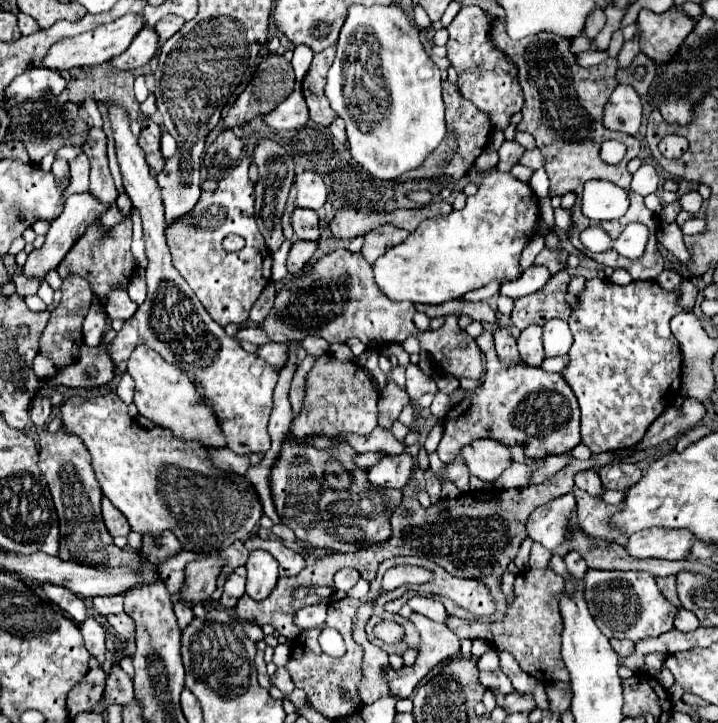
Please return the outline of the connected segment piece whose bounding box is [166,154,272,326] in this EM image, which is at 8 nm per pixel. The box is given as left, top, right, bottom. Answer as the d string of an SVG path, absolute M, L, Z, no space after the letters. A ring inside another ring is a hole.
M246 154L240 164L218 182L214 192L202 192L196 210L192 210L188 218L182 218L176 226L166 228L172 264L220 326L246 322L250 308L270 282L272 258L254 218L254 182L248 178L250 162L252 158ZM232 232L244 236L246 246L238 252L224 252L222 240Z

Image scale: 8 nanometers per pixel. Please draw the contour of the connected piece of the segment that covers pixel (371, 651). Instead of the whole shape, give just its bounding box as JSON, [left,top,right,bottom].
[360,644,390,704]

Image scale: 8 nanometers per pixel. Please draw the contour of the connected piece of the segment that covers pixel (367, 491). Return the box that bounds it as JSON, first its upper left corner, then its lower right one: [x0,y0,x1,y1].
[268,436,402,552]

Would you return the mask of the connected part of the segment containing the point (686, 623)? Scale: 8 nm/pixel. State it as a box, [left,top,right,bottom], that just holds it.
[674,608,700,632]

